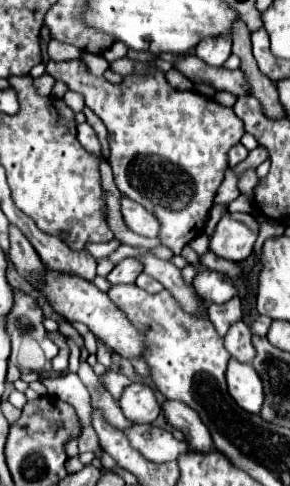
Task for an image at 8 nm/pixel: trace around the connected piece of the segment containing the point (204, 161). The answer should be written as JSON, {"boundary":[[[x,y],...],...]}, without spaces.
{"boundary":[[[127,51],[127,57],[139,63],[147,63],[149,71],[145,75],[127,75],[121,83],[113,85],[103,77],[93,75],[81,59],[71,61],[51,61],[47,65],[47,73],[53,75],[57,81],[65,81],[71,91],[77,91],[85,97],[85,105],[105,123],[107,127],[107,141],[109,141],[109,165],[115,175],[115,185],[119,191],[141,203],[147,211],[151,211],[159,223],[159,241],[161,245],[169,247],[175,255],[195,237],[199,237],[205,229],[205,221],[209,209],[213,205],[215,193],[225,177],[229,167],[227,151],[239,143],[243,137],[243,121],[233,113],[233,109],[215,103],[213,99],[197,93],[197,91],[179,91],[173,89],[165,73],[155,67],[153,53],[133,53]]]}

